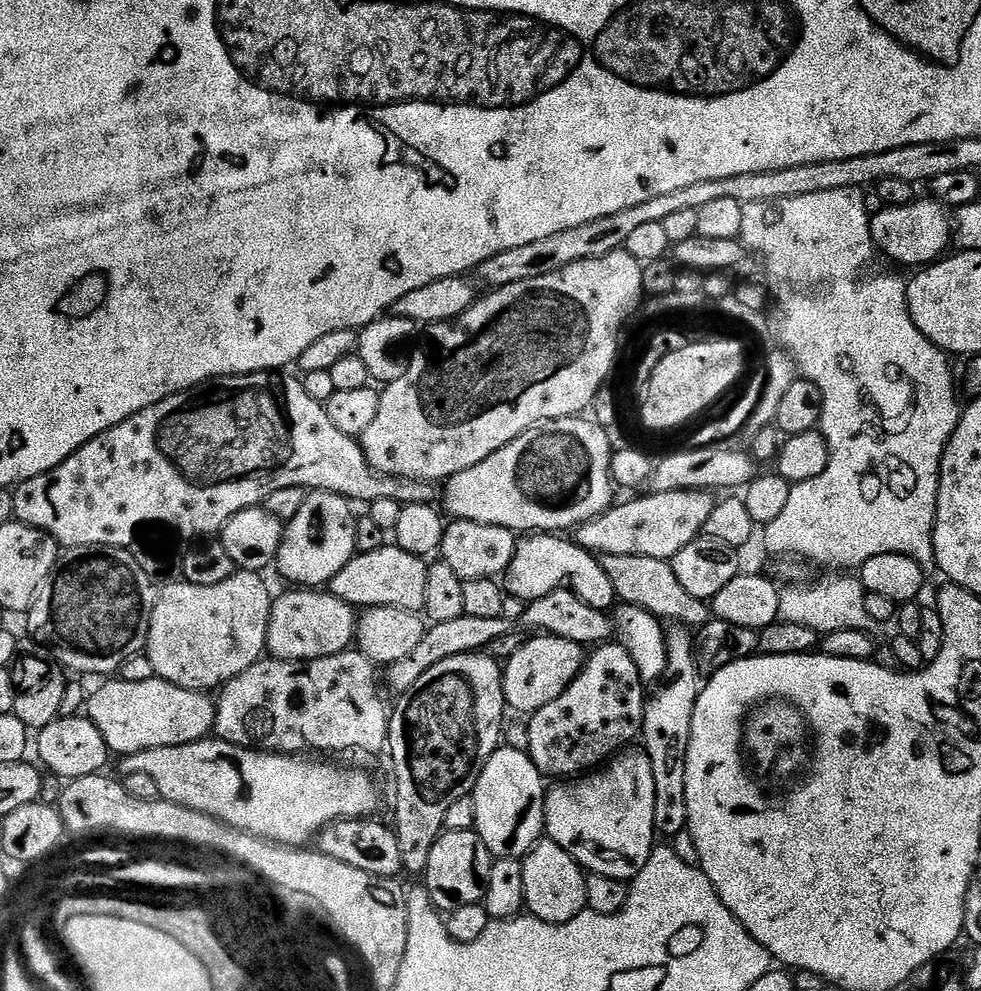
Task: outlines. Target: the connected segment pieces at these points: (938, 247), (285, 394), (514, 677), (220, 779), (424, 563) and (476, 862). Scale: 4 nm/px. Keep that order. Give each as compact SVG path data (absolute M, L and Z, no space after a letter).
M917 198L906 206L885 206L881 213L871 217L871 222L875 251L885 252L890 259L900 264L935 264L949 251L954 240L954 220L949 209L931 198Z
M250 372L247 376L222 376L208 381L207 384L198 384L194 388L188 388L185 392L174 394L154 406L146 406L146 410L138 410L126 422L118 422L110 430L98 434L86 446L82 446L66 462L54 466L46 474L38 474L38 478L30 478L26 482L15 485L12 497L14 498L14 510L16 511L15 519L22 524L29 524L46 534L55 538L57 544L65 549L70 548L93 548L94 546L106 546L107 548L128 548L129 545L137 539L136 531L143 524L169 524L172 528L177 528L184 536L196 536L192 538L212 538L220 533L238 514L247 508L254 508L263 505L264 499L274 490L283 490L285 486L298 486L305 490L319 490L322 492L333 492L339 496L345 496L350 502L364 500L371 502L381 498L390 498L397 500L400 505L406 504L430 504L433 503L431 483L423 480L397 480L394 476L381 476L380 473L374 472L368 465L368 460L364 457L364 451L361 450L359 443L353 437L342 434L330 422L330 416L322 404L314 402L310 394L306 394L303 379L288 374L273 374L272 372Z
M547 634L525 639L523 646L503 665L504 702L509 709L531 714L554 702L574 682L586 659L586 652L574 641Z
M205 738L193 744L137 752L135 756L125 756L119 762L125 777L146 774L154 778L163 799L192 808L229 828L271 840L273 844L304 846L309 843L307 840L315 841L327 824L371 817L375 813L372 811L380 804L380 788L366 773L356 768L339 768L324 760L327 759L240 748L219 738Z
M385 546L378 550L361 552L333 578L330 585L332 595L342 602L351 604L353 609L401 608L417 614L424 612L426 602L426 578L429 561L423 556L406 554L406 550Z
M474 830L470 832L441 832L430 850L430 862L422 877L423 887L428 890L429 901L441 913L449 914L459 907L474 906L481 903L490 882L490 870L494 857L486 842Z

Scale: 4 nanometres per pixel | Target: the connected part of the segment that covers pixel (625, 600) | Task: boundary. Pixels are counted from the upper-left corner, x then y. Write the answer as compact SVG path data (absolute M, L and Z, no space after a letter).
M610 554L603 557L602 563L620 604L638 606L657 616L661 622L671 622L673 625L687 626L693 630L699 630L708 623L709 605L705 601L694 598L694 594L683 588L682 582L674 578L674 570L669 561L642 558L638 554Z

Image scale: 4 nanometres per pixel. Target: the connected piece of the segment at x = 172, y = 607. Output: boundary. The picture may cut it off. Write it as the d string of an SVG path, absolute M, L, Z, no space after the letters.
M238 570L230 578L226 578L226 582L218 582L218 586L194 586L187 582L173 582L167 585L156 598L154 614L150 618L150 634L146 649L146 655L150 658L150 666L154 666L156 676L174 686L182 686L186 690L211 693L213 690L219 690L224 685L229 684L235 676L242 674L242 670L250 670L250 666L258 663L265 655L268 647L268 623L270 622L270 610L274 599L273 593L268 593L268 588L264 585L264 578L259 572L241 572Z

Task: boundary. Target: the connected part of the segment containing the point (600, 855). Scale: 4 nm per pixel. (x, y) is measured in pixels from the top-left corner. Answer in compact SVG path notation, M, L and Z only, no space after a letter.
M624 750L607 766L595 774L560 782L557 788L549 787L544 798L544 827L547 839L566 850L588 872L606 874L610 878L631 882L646 866L653 848L658 844L654 826L654 774L650 770L650 758L643 750Z

